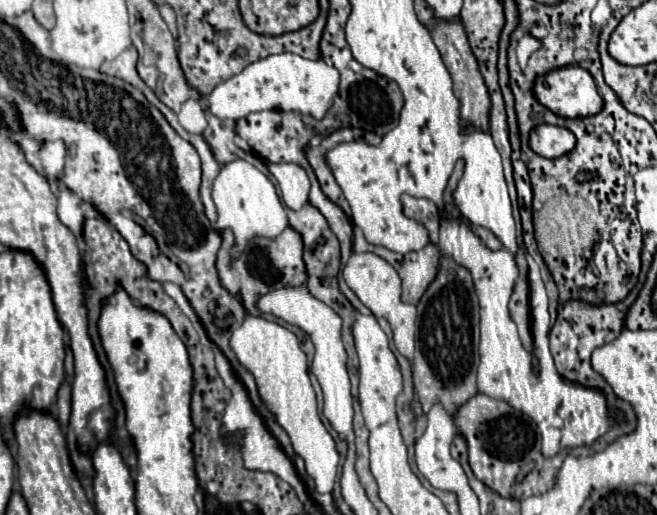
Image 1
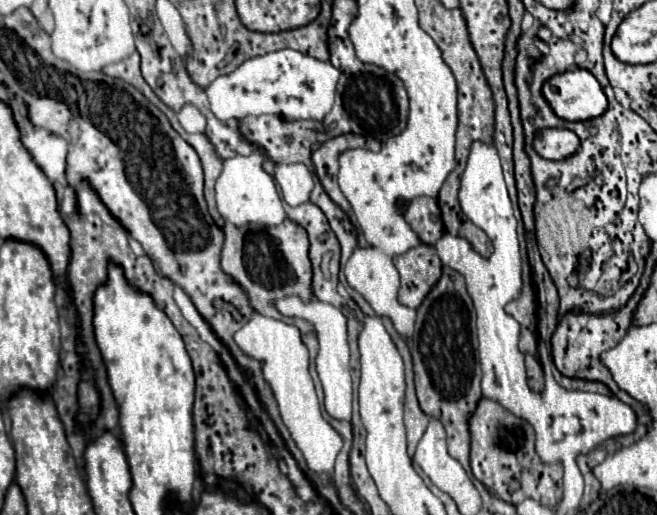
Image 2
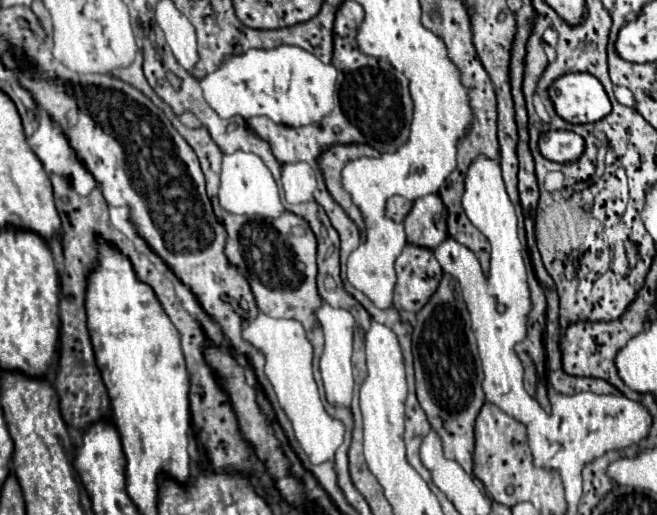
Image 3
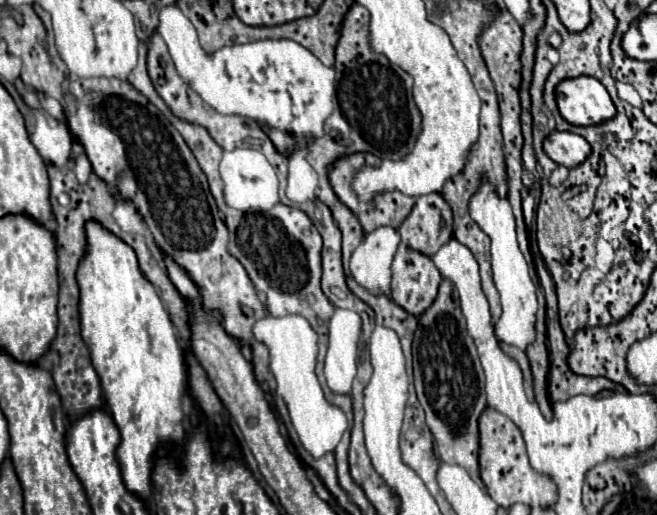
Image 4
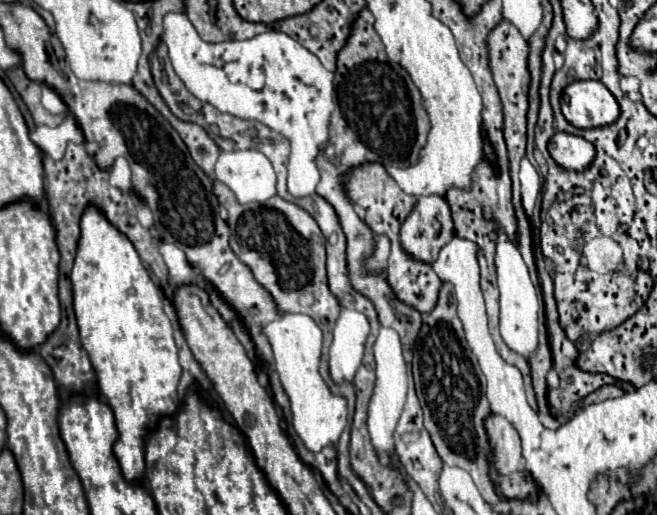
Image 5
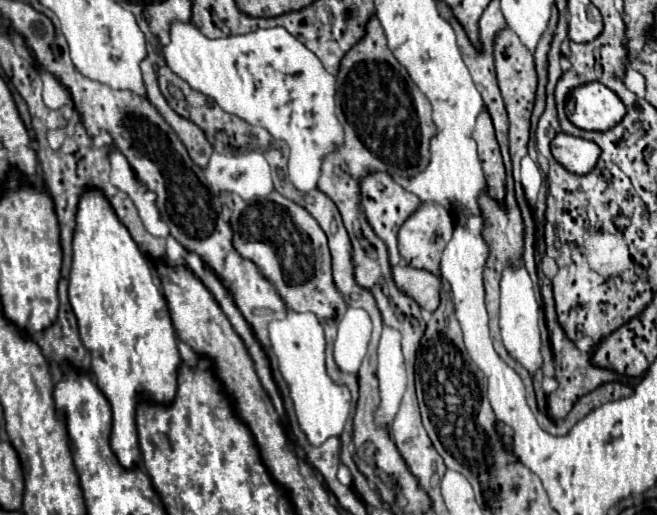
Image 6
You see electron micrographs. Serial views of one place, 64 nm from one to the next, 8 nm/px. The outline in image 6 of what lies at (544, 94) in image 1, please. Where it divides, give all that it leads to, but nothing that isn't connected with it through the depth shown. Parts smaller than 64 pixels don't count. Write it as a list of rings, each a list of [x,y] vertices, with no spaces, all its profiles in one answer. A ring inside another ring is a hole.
[[[600,82],[582,84],[582,86],[574,88],[570,94],[574,98],[574,110],[568,112],[568,120],[574,126],[582,128],[582,130],[608,130],[608,128],[616,126],[624,118],[624,114],[626,114],[626,108],[624,108],[622,100],[610,88],[606,88]]]

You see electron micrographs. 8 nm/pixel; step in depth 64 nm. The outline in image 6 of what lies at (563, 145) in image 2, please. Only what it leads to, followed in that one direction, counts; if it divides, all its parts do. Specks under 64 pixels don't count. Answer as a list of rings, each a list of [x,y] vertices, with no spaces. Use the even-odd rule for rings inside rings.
[[[558,132],[552,140],[552,154],[566,170],[574,174],[588,174],[600,156],[600,148],[590,140]]]

